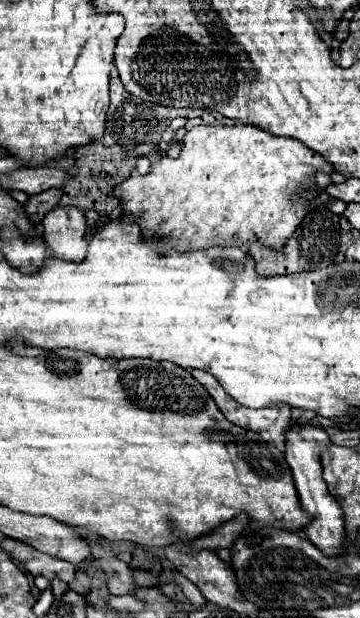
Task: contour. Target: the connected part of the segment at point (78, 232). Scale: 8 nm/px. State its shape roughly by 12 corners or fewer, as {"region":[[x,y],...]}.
{"region":[[57,206],[43,220],[55,256],[83,260],[85,214]]}

